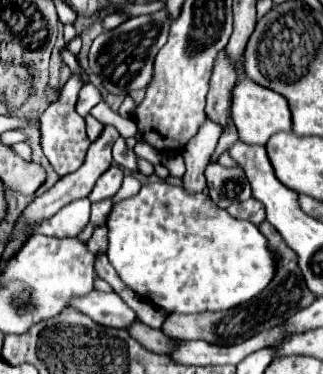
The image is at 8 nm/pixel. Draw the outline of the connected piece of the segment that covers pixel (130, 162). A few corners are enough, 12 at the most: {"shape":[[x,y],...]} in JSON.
{"shape":[[126,139],[114,143],[114,161],[136,171],[136,155]]}

